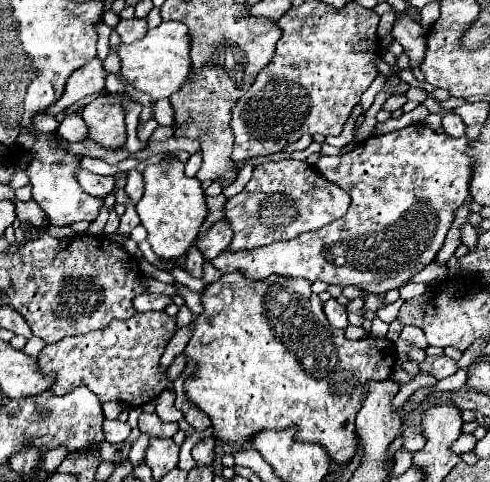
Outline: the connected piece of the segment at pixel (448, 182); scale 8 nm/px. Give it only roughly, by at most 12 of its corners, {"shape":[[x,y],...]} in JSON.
{"shape":[[423,124],[321,156],[325,228],[211,264],[399,290],[469,198],[469,140]]}

